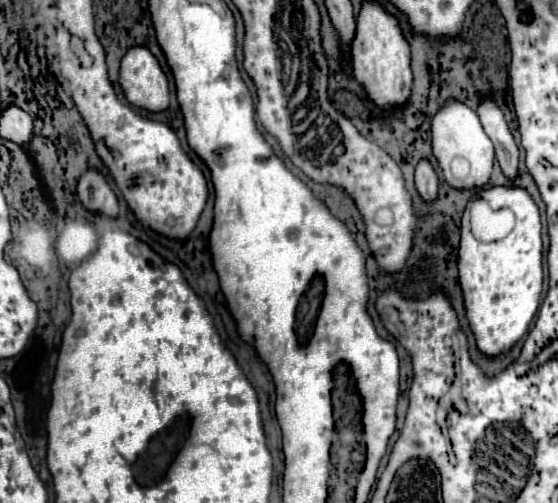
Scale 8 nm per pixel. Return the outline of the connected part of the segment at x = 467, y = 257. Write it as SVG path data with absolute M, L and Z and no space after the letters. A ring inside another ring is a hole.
M488 188L482 192L482 198L496 210L510 208L516 216L514 230L496 242L478 242L470 232L468 214L462 218L460 228L458 272L466 320L476 338L478 352L486 358L494 358L514 348L514 344L528 332L538 310L542 292L542 224L536 204L522 188Z

